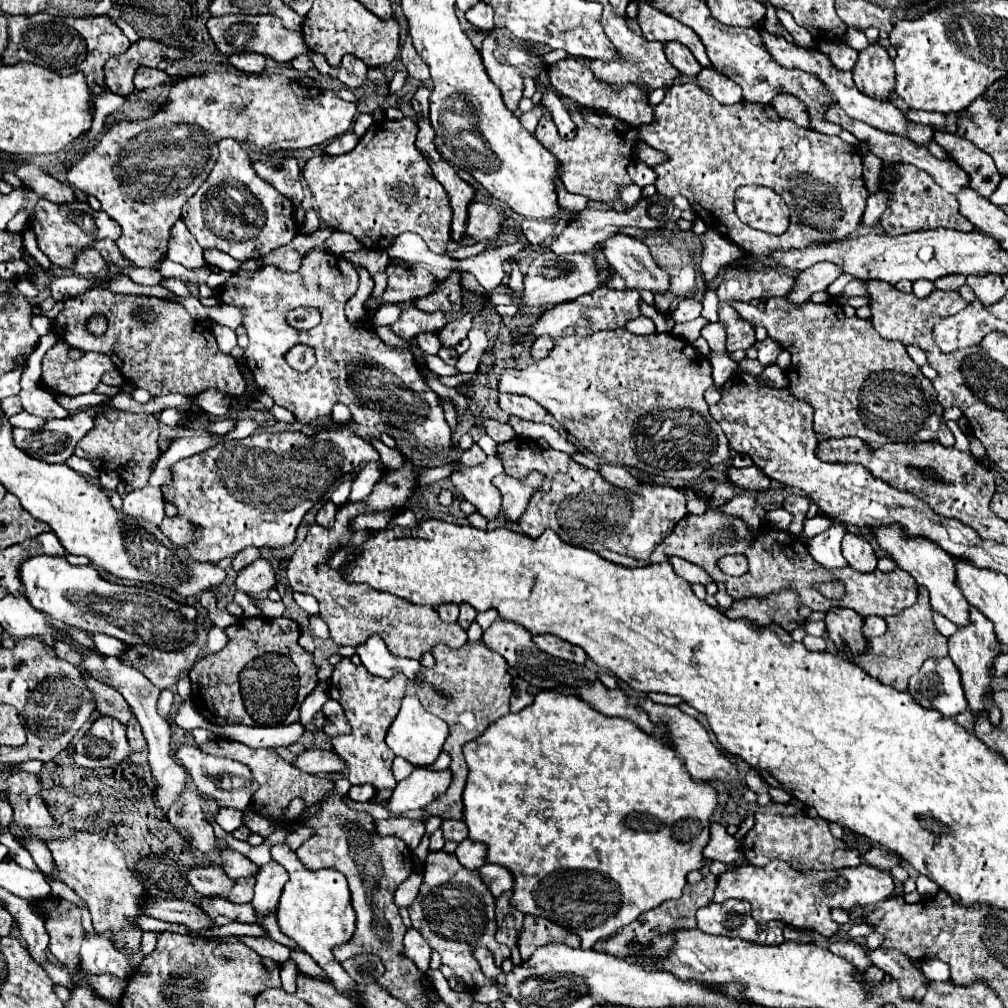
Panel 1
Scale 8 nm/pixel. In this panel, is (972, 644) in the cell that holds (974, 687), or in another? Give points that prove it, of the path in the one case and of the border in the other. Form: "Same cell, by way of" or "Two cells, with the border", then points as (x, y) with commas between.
Same cell, by way of (970, 683)

